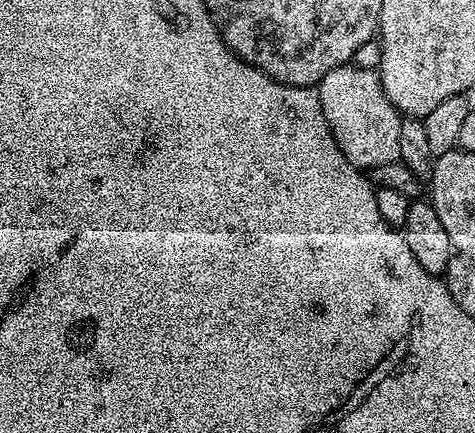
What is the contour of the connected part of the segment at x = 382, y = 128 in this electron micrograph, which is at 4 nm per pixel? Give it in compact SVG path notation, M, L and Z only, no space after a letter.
M353 63L341 64L336 70L328 70L317 84L322 113L348 162L363 170L388 166L388 162L399 160L403 117L384 94L381 75L375 69L373 72L370 68L354 67Z

